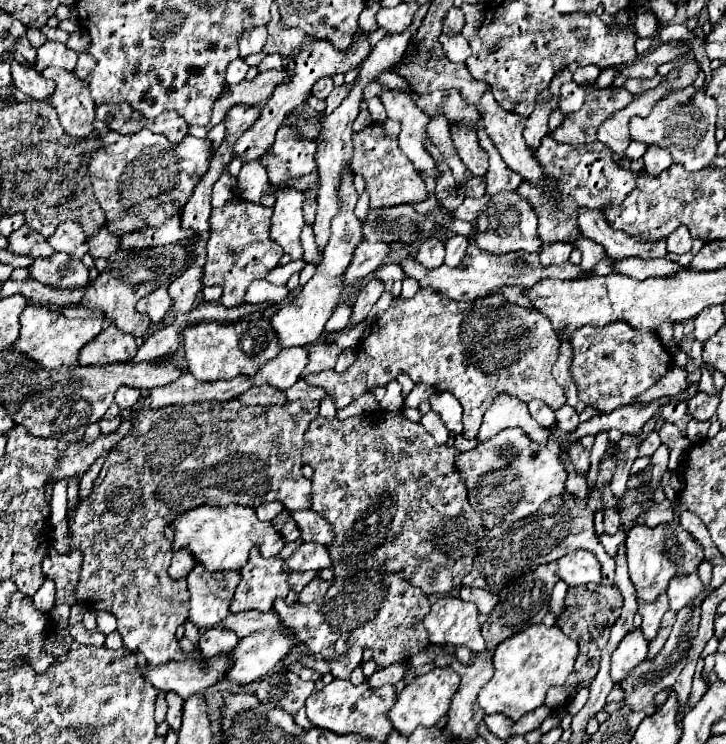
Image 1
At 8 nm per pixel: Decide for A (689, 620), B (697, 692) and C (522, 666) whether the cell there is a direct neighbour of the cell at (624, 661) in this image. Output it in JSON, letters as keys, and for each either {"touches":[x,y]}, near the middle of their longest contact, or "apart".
{"A":{"touches":[630,670]},"B":"apart","C":"apart"}

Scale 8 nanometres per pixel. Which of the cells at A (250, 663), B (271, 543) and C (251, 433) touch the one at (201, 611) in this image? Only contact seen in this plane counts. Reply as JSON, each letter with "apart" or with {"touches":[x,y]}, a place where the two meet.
{"A":"apart","B":{"touches":[215,570]},"C":{"touches":[189,597]}}

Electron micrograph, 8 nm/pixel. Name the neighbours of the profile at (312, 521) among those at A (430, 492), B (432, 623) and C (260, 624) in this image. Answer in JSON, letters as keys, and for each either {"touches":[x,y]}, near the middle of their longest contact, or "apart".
{"A":{"touches":[327,522]},"B":"apart","C":"apart"}

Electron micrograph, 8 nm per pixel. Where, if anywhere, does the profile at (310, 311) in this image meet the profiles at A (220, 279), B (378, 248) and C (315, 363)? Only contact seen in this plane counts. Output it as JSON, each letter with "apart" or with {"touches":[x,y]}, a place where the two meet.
{"A":"apart","B":{"touches":[349,263]},"C":{"touches":[313,343]}}

